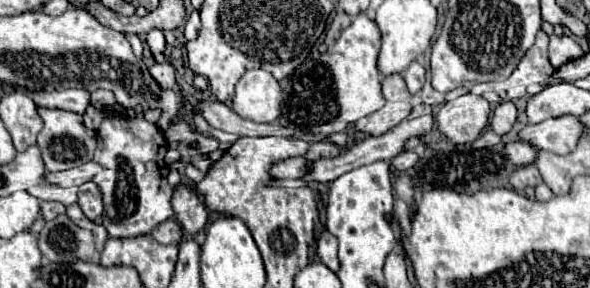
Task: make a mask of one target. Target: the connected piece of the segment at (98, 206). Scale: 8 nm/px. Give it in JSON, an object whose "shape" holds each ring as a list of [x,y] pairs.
{"shape":[[[94,183],[80,185],[78,205],[80,205],[80,209],[84,211],[84,215],[90,221],[98,221],[100,215],[102,215],[102,195],[100,195],[100,189]]]}

